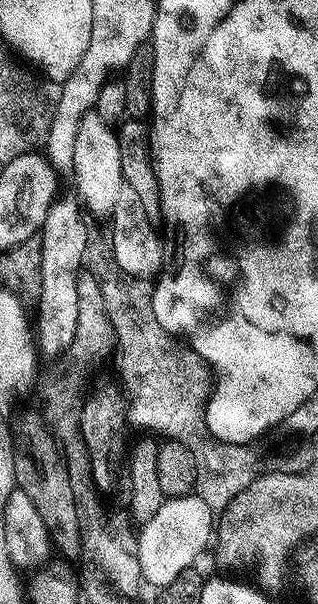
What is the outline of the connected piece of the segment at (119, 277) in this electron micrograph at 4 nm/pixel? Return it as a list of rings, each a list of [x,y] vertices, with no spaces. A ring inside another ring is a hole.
[[[110,249],[97,251],[93,258],[94,254],[89,269],[99,281],[107,319],[115,333],[114,349],[117,354],[119,350],[119,374],[129,395],[128,423],[132,427],[140,426],[143,432],[154,432],[168,439],[183,430],[183,438],[187,438],[187,434],[191,434],[191,426],[195,426],[195,418],[199,418],[199,395],[202,394],[199,380],[205,376],[204,361],[190,346],[158,324],[151,310],[153,286],[148,279],[126,274],[115,263]],[[175,422],[183,422],[183,426],[175,426]]]

